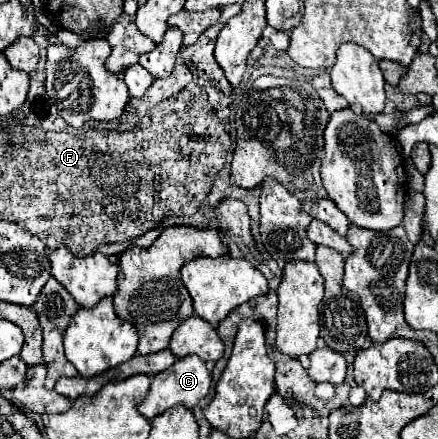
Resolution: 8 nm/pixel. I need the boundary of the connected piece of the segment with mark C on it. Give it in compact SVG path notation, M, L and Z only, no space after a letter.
M189 355L189 359L177 359L173 363L173 367L169 367L169 371L163 371L161 375L153 377L149 395L139 405L139 413L145 419L153 419L153 417L161 415L163 411L167 411L167 409L171 409L173 405L179 405L179 403L191 409L209 393L209 387L211 387L211 373L205 367L205 363L201 359L197 359L197 355Z

